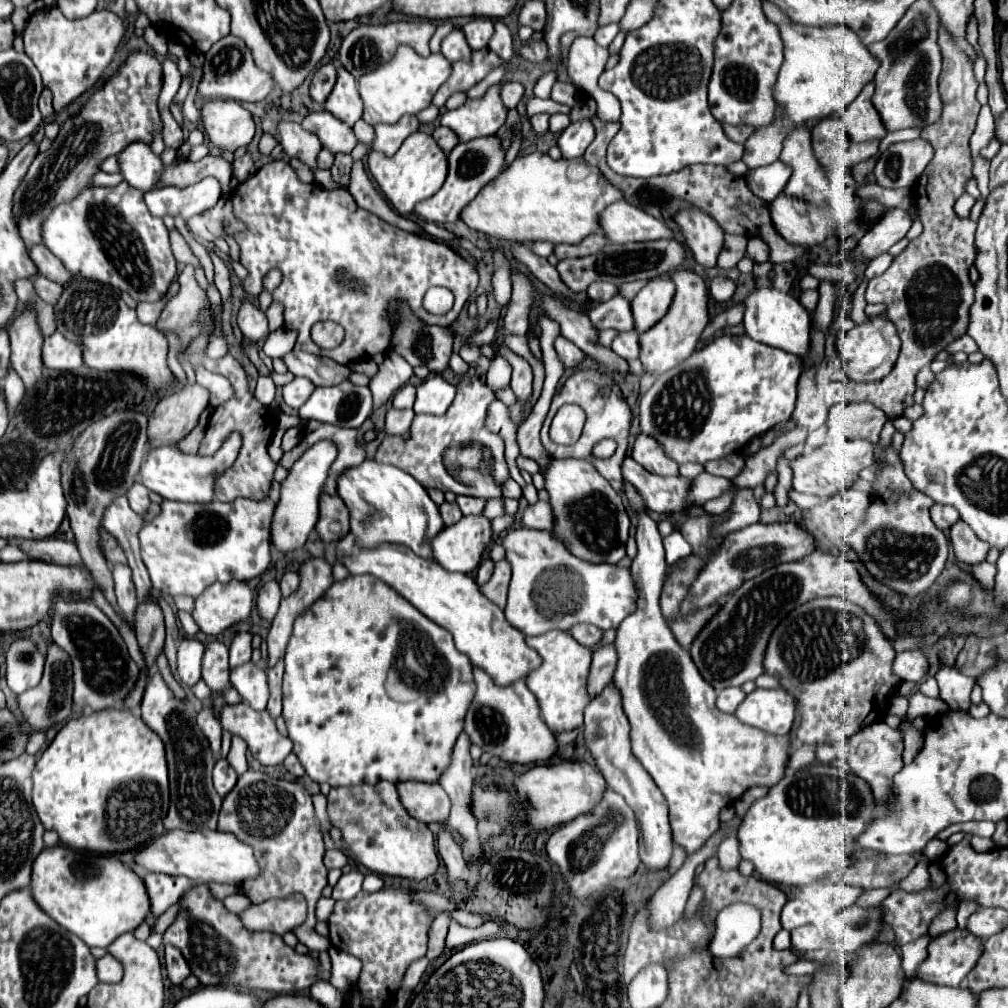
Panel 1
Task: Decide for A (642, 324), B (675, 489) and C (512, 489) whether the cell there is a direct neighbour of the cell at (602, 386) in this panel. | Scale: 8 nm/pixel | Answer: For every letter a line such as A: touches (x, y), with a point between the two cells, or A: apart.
A: apart
B: touches (620, 468)
C: apart

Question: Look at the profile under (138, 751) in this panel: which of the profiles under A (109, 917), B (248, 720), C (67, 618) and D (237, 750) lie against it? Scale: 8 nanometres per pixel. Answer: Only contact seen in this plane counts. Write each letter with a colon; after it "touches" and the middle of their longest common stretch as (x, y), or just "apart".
A: touches (73, 849)
B: apart
C: touches (108, 709)
D: apart

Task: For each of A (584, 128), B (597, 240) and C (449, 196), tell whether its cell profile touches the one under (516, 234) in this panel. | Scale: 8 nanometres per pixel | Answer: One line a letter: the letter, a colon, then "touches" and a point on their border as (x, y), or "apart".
A: touches (572, 158)
B: touches (579, 241)
C: touches (479, 191)

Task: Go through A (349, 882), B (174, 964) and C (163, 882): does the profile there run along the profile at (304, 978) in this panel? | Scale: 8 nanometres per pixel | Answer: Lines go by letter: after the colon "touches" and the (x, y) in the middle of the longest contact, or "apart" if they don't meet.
A: apart
B: touches (181, 954)
C: touches (185, 892)

